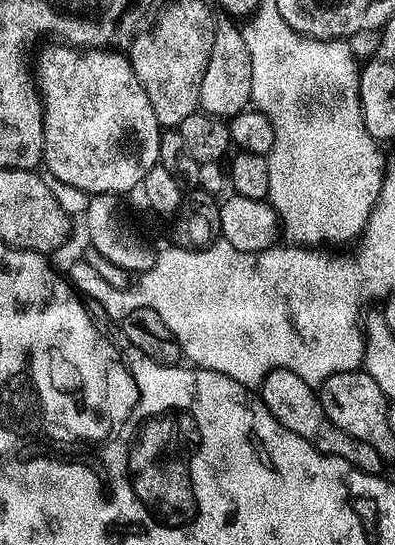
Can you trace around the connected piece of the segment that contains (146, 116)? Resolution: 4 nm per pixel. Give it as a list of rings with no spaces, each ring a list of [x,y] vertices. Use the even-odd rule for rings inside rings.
[[[55,44],[53,48],[47,49],[41,56],[41,63],[35,66],[35,81],[39,87],[41,96],[41,115],[43,116],[43,148],[45,157],[43,159],[44,169],[49,169],[59,181],[65,186],[70,186],[73,190],[82,190],[85,196],[95,194],[116,194],[125,196],[128,190],[135,191],[142,185],[147,172],[151,171],[153,166],[158,165],[159,159],[163,154],[163,141],[161,134],[163,128],[155,116],[155,108],[151,108],[151,100],[147,100],[147,92],[143,92],[143,84],[133,71],[133,65],[130,64],[128,57],[124,55],[117,56],[109,54],[113,52],[85,52],[89,54],[80,54],[80,49],[74,48],[69,44]]]

